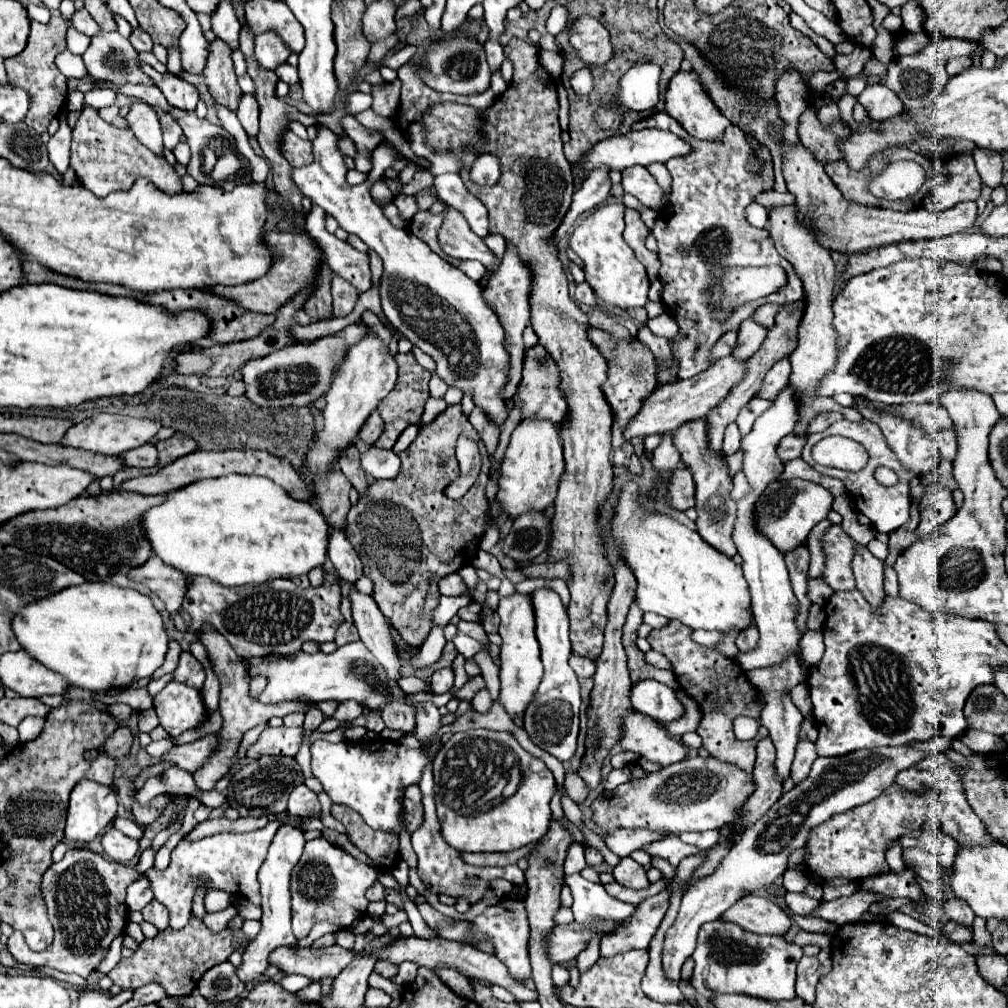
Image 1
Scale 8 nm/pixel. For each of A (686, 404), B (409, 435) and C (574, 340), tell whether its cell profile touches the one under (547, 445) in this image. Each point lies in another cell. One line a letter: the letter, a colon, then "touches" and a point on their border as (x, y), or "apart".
A: apart
B: apart
C: touches (563, 460)

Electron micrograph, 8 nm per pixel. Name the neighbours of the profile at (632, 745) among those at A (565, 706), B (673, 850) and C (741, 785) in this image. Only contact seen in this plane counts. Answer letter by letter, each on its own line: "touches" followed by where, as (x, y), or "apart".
A: apart
B: apart
C: touches (674, 762)

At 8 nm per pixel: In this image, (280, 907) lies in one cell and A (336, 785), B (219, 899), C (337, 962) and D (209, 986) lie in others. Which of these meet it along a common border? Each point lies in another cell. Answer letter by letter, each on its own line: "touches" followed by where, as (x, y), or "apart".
A: apart
B: apart
C: touches (276, 949)
D: touches (237, 977)

